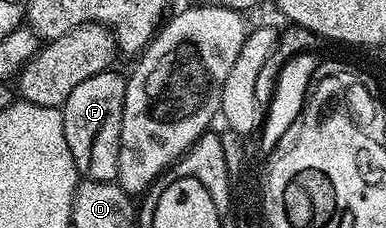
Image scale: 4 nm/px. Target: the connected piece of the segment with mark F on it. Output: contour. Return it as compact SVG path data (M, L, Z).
M109 68L82 80L62 107L62 128L66 128L66 144L70 144L70 156L74 156L76 171L81 179L90 182L116 182L118 176L118 148L122 136L122 108L128 87L125 75L115 74Z

